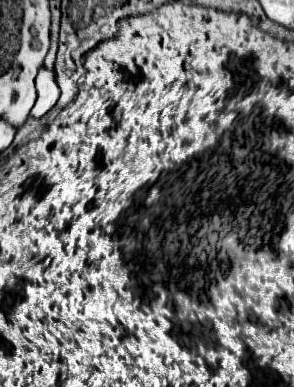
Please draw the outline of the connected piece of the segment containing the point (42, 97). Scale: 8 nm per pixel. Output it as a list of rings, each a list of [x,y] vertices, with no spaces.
[[[45,68],[39,70],[35,84],[37,84],[37,100],[35,100],[35,106],[31,108],[29,116],[41,118],[43,114],[47,114],[55,106],[55,102],[59,98],[59,86],[55,82],[55,74]]]

